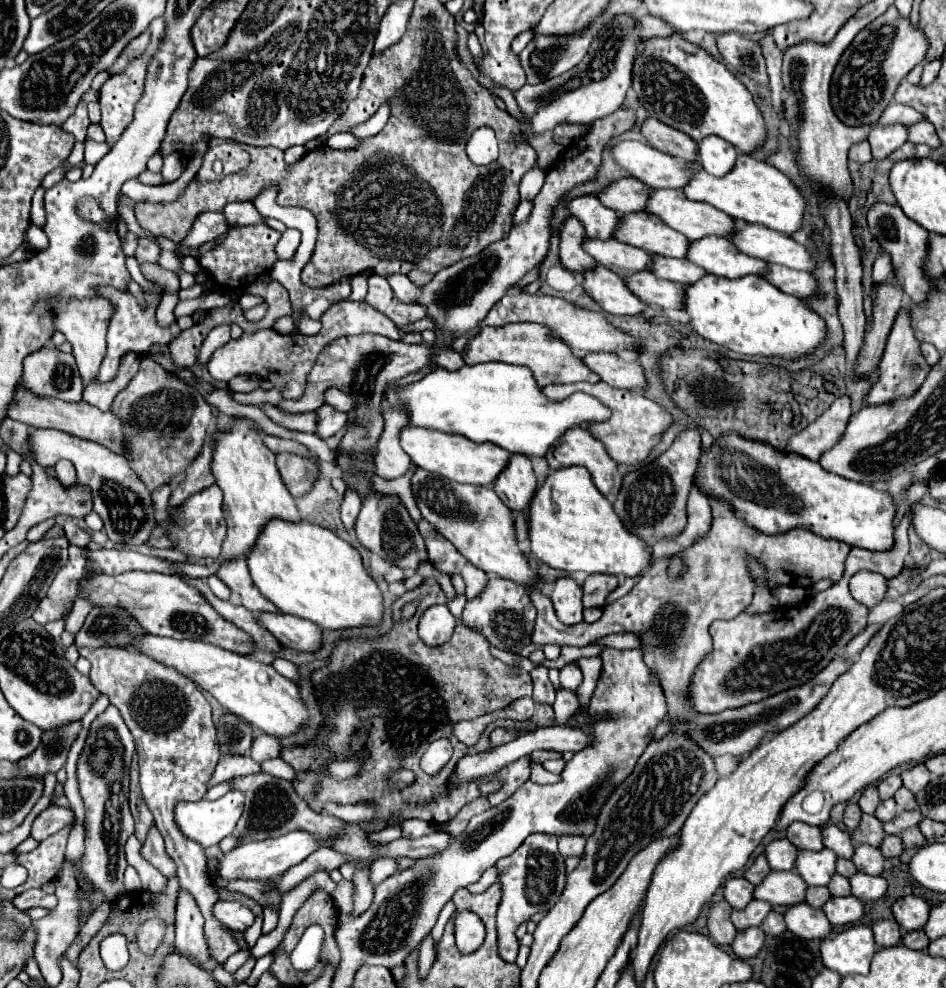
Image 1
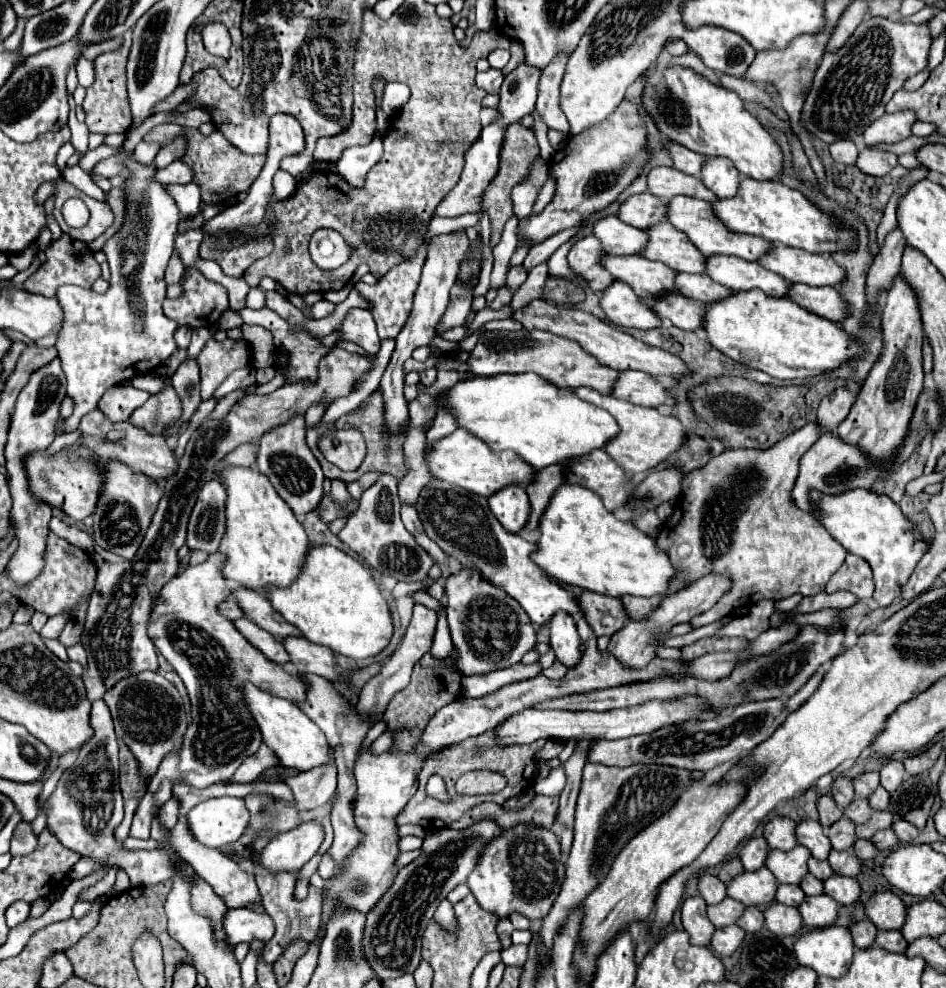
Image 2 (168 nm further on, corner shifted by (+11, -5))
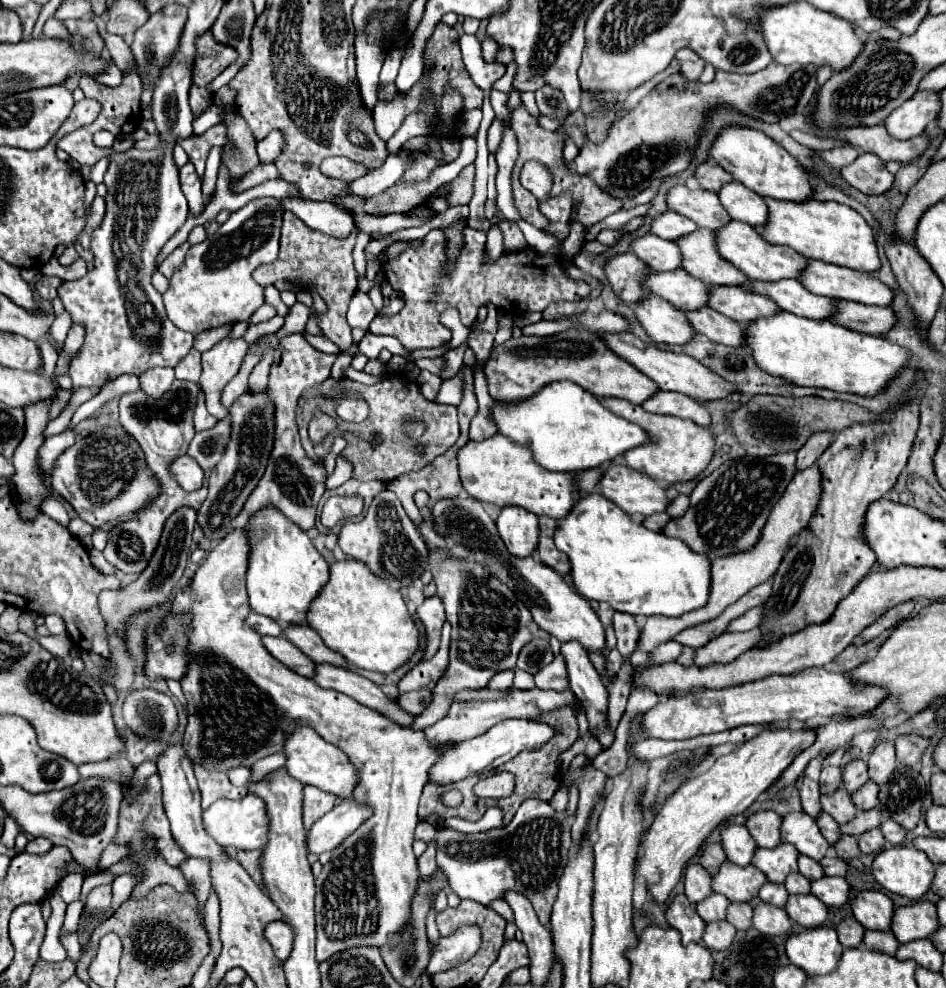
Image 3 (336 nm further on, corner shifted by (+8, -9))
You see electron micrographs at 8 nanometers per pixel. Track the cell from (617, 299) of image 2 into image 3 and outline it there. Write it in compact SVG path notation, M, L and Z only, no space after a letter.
M648 295L640 303L636 303L636 315L646 333L656 343L668 345L686 345L694 339L696 331L692 329L684 311L674 309L668 301Z

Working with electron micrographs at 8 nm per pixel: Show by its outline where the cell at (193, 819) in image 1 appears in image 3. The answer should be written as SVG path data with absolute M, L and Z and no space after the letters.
M248 793L246 797L238 801L230 799L218 799L202 813L204 829L208 835L222 847L240 851L240 849L262 849L264 841L268 841L268 815L264 809L264 801L256 797L254 793Z

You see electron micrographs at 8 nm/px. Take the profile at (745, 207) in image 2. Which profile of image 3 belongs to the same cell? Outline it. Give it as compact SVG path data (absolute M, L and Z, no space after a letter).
M766 199L766 205L770 215L768 215L768 223L762 227L762 235L768 243L786 245L796 249L796 253L808 259L826 261L832 265L840 265L864 273L874 273L882 267L872 229L864 221L864 217L852 207L840 205L836 201L822 203L816 199L808 199L804 203Z

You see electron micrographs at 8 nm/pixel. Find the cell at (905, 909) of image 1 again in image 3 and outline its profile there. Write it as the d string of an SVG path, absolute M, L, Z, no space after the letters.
M862 891L850 901L852 913L856 921L864 929L878 929L888 931L892 923L894 905L892 901L880 891Z

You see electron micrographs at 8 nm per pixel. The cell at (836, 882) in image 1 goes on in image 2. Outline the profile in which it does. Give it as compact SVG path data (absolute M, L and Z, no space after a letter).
M809 875L809 877L803 879L801 889L803 889L807 895L821 895L821 893L825 893L825 891L823 891L823 881L817 879L817 877L813 877L813 875Z

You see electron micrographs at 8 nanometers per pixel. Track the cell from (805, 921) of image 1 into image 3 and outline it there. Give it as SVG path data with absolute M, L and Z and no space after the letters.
M758 903L754 907L752 925L764 935L782 935L790 931L790 919L786 911L770 903Z

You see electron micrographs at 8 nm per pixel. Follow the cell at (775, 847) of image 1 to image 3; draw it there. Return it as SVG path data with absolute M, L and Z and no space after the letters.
M726 825L722 827L720 837L722 837L722 849L728 861L742 865L742 867L750 865L756 843L744 825Z

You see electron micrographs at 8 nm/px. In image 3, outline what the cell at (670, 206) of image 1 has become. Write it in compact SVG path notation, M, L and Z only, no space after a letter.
M730 221L726 227L716 231L718 239L718 251L720 255L734 263L748 279L754 281L780 281L780 279L798 279L800 273L806 269L806 259L800 257L794 249L782 247L782 245L768 245L764 237L750 225L742 221Z

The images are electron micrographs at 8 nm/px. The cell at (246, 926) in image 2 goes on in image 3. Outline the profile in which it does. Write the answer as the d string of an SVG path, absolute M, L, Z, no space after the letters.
M274 921L266 927L266 939L274 949L274 955L280 961L286 961L288 953L292 951L292 929L288 929L288 925L282 921Z

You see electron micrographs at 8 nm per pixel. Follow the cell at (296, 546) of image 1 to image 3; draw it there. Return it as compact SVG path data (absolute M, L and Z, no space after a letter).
M356 559L330 565L330 581L312 601L308 625L316 629L324 643L338 651L350 665L378 673L396 671L410 661L420 645L420 633L408 613L402 593L392 589Z

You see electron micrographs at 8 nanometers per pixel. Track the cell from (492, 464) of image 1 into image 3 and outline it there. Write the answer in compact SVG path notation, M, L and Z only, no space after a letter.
M500 433L482 443L468 441L458 451L458 465L462 487L468 491L470 497L476 497L478 501L488 501L498 507L518 505L536 515L546 515L552 519L564 519L576 503L576 483L572 473L552 473L536 465L536 461L532 461L530 449L516 445Z

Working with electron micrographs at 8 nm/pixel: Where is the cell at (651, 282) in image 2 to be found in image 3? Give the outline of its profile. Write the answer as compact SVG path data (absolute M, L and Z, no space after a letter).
M684 269L650 273L646 285L654 295L670 301L676 309L696 311L708 307L710 287Z

